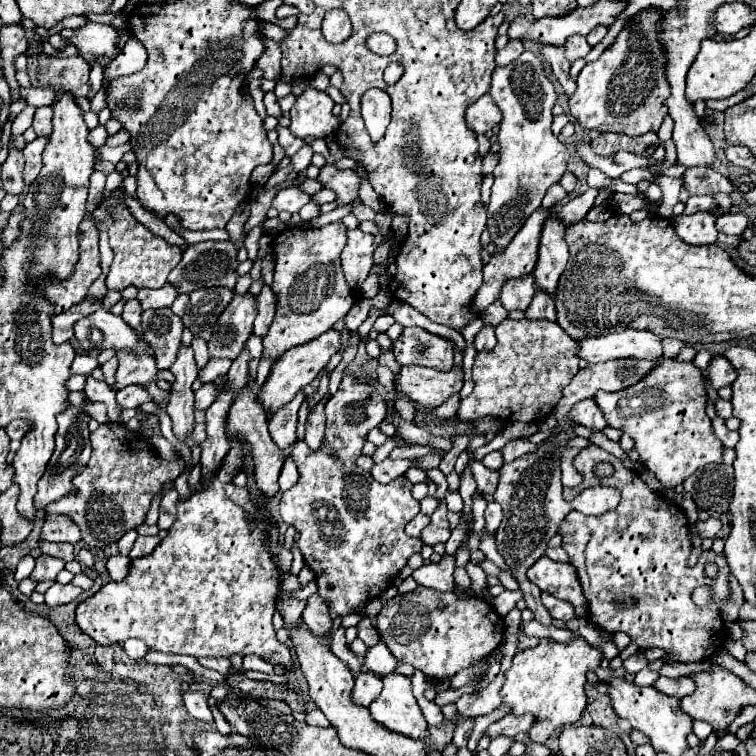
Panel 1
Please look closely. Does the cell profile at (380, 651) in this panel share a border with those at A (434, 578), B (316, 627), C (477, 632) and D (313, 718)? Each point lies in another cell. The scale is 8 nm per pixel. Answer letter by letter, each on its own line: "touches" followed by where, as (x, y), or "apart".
A: apart
B: apart
C: touches (389, 651)
D: apart

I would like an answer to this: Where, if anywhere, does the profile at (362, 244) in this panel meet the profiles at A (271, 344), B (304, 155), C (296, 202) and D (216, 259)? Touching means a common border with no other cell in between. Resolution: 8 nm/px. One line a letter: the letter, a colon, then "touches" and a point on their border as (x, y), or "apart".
A: touches (341, 267)
B: apart
C: apart
D: apart

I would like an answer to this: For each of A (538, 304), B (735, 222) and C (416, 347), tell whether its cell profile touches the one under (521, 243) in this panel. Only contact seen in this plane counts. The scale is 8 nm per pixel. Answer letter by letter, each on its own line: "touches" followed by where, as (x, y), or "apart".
A: apart
B: apart
C: apart

